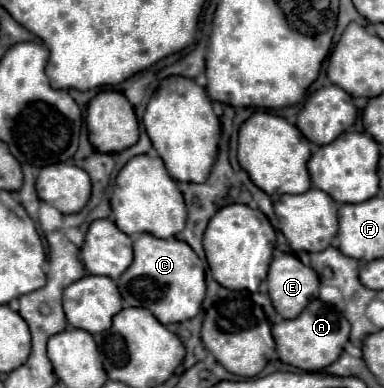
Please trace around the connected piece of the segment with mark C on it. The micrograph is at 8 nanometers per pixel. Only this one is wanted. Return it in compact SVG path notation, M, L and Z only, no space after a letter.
M141 233L135 243L131 267L117 279L117 287L127 307L145 307L163 325L181 323L195 317L206 295L205 269L195 251L179 239L157 239Z

